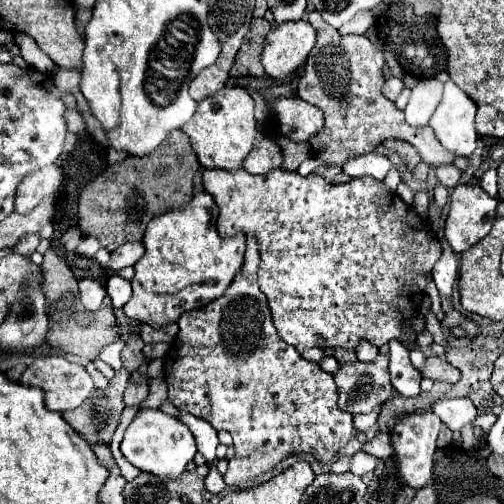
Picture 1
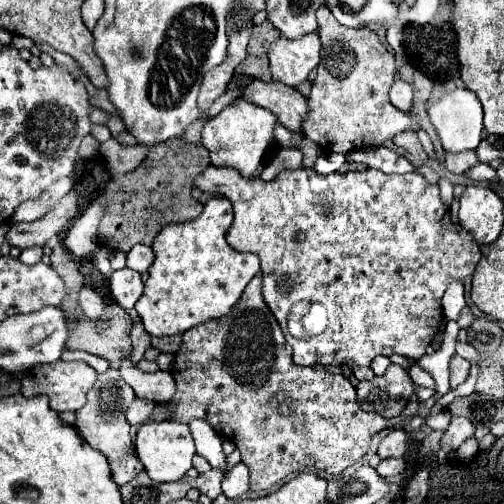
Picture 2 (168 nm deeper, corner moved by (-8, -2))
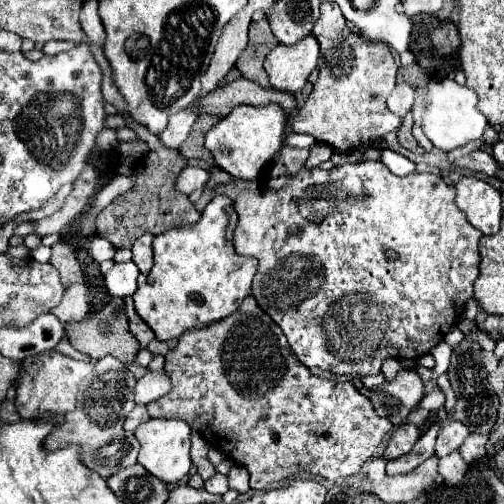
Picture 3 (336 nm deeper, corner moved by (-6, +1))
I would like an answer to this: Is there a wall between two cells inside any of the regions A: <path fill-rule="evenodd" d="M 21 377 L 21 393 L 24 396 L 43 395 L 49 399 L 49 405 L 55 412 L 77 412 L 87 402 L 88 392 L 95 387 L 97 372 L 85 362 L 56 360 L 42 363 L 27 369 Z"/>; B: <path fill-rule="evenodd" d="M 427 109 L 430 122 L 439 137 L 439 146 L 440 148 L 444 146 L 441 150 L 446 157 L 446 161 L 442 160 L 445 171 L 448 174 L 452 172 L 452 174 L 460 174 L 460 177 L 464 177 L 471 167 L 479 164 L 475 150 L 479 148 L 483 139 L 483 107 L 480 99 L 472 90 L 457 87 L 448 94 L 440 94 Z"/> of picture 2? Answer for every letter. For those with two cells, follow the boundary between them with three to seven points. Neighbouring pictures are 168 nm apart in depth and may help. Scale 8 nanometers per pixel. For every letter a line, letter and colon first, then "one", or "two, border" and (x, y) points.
A: one
B: two, border (474, 151), (465, 149), (455, 153), (447, 150), (443, 152)

